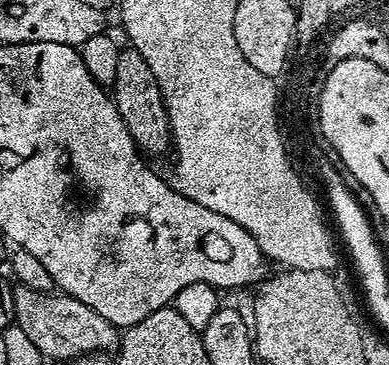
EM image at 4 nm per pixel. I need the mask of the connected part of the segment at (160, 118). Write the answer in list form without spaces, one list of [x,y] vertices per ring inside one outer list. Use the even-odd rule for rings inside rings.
[[[130,47],[120,48],[117,55],[113,100],[140,153],[148,158],[159,157],[166,149],[168,152],[172,148],[171,124],[161,95],[161,87],[157,83],[157,75],[153,75],[149,63],[145,63],[145,58],[141,56],[141,51]]]

